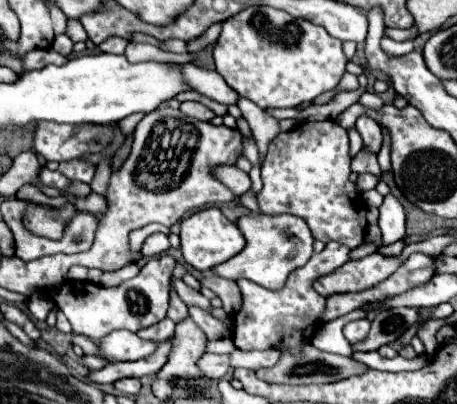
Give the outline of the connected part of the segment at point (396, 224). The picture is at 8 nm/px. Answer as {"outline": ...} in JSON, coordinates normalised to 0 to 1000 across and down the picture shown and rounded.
{"outline":[[[862,483],[840,488],[827,557],[836,572],[836,606],[858,606],[884,592],[884,512]]]}

